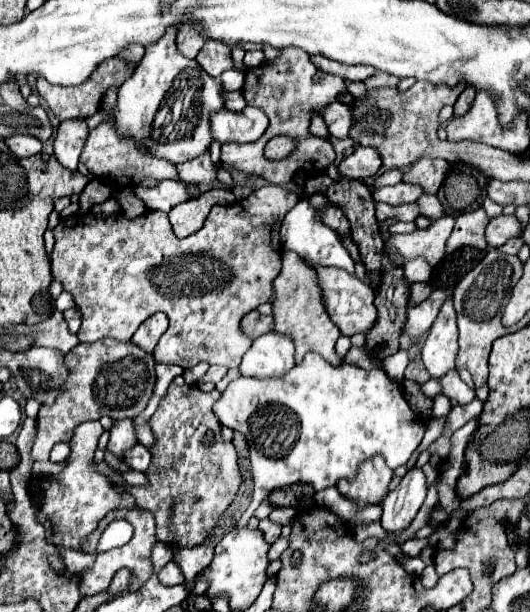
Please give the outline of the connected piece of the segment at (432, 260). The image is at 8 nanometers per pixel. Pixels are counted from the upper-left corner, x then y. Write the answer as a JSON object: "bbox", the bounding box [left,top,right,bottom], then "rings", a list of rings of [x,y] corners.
{"bbox":[389,215,455,265],"rings":[[[445,215],[435,219],[427,229],[415,229],[407,235],[391,235],[389,245],[393,245],[393,249],[405,259],[423,255],[429,265],[437,265],[445,255],[445,243],[453,231],[453,223],[455,219]]]}

